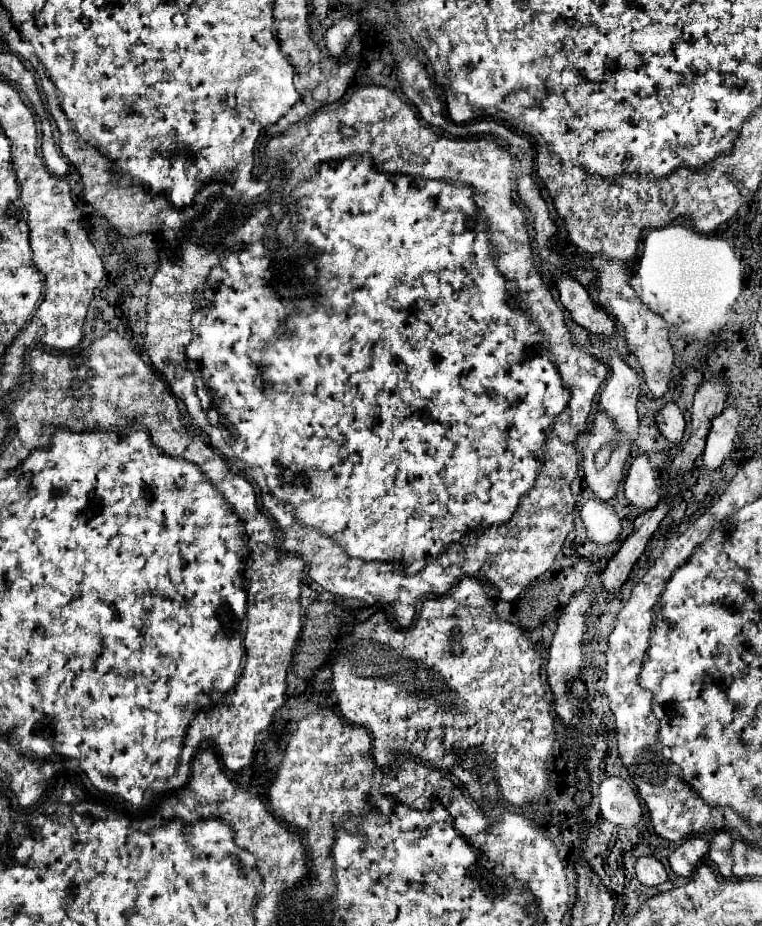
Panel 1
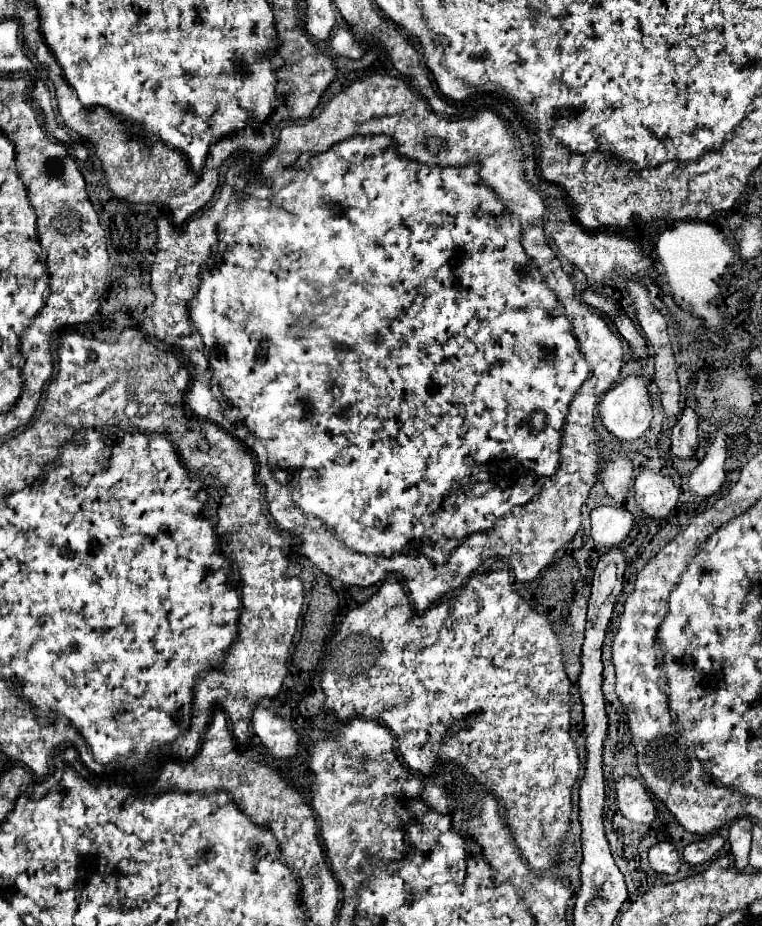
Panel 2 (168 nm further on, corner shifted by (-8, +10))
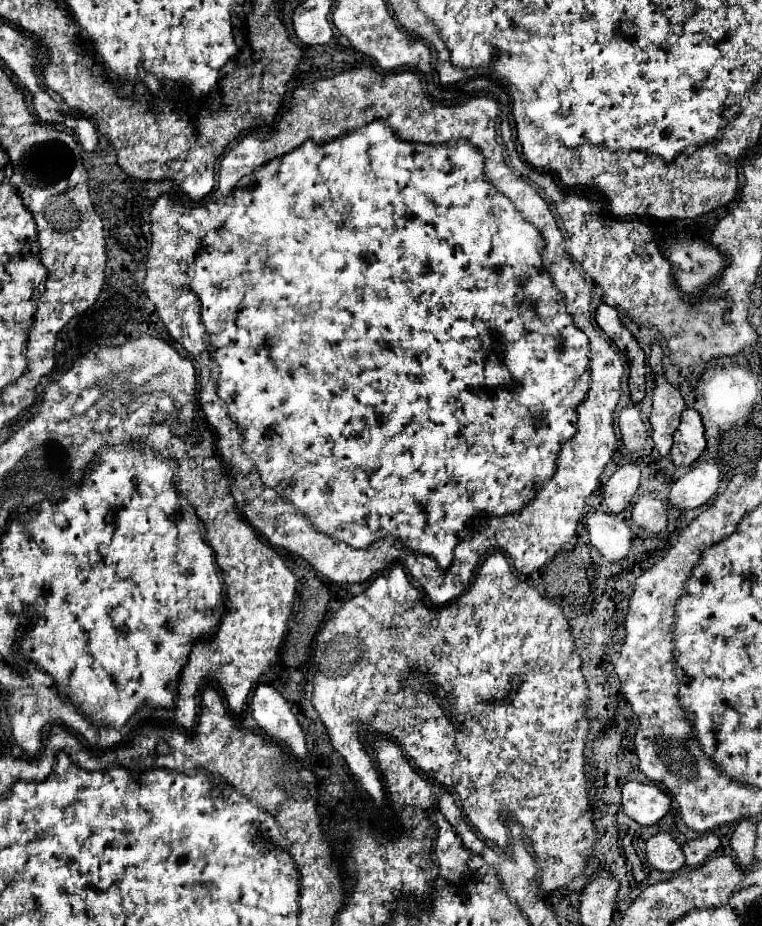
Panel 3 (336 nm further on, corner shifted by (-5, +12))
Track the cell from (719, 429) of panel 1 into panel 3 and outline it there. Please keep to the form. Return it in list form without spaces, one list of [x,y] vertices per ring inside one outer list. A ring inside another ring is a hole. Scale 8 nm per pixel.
[[[705,461],[675,481],[667,501],[679,509],[695,509],[709,503],[717,487],[719,487],[719,469],[715,463]]]

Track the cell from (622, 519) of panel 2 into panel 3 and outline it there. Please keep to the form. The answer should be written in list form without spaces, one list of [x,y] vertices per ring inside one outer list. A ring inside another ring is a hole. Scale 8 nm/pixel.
[[[593,513],[587,519],[591,545],[609,561],[619,563],[629,555],[631,529],[613,513]]]

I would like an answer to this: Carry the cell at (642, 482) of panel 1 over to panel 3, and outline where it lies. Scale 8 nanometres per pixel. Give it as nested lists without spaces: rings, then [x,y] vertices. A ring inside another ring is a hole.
[[[641,495],[633,505],[631,519],[649,533],[661,533],[667,527],[667,503],[655,499],[655,495]]]

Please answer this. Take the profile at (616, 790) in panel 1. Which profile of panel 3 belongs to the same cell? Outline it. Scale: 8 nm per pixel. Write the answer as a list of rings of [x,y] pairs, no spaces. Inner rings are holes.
[[[625,783],[623,809],[639,825],[655,825],[671,807],[671,797],[653,783]]]

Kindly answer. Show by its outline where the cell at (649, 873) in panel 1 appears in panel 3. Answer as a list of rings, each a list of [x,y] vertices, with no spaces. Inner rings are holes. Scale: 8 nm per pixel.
[[[657,833],[647,841],[645,849],[647,861],[659,871],[677,871],[685,863],[681,847],[673,841],[669,833]]]

